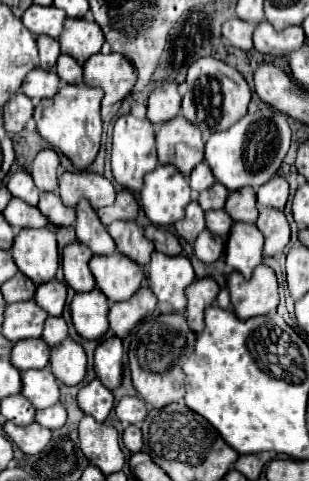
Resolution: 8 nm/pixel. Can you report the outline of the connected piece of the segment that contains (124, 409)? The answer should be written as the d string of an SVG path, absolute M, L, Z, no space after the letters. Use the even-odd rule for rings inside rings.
M124 397L122 401L118 401L116 405L116 417L122 421L122 423L142 423L148 409L146 409L146 403L138 397Z

